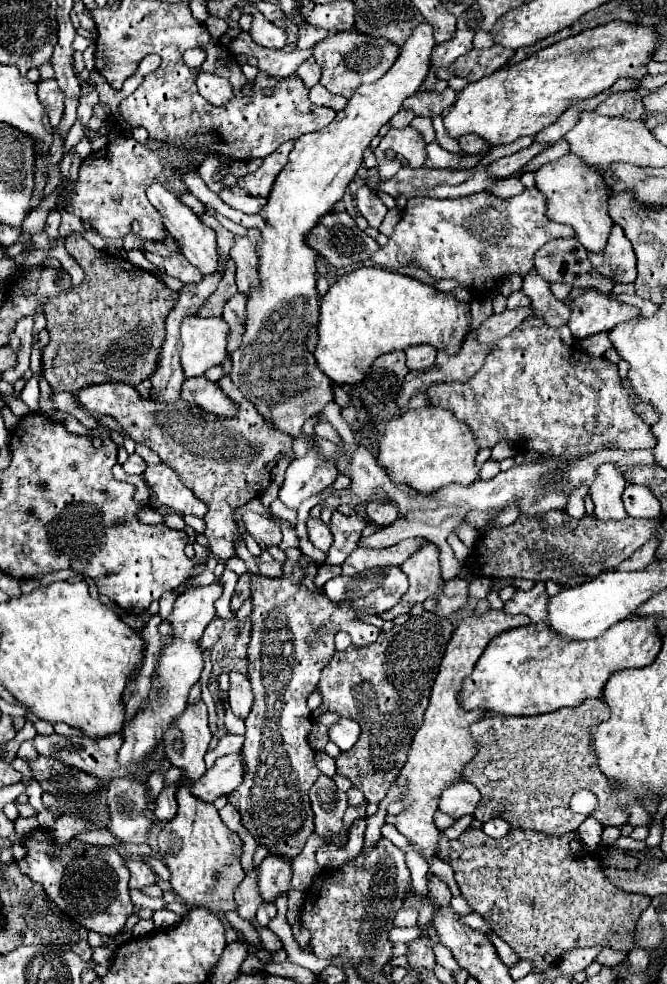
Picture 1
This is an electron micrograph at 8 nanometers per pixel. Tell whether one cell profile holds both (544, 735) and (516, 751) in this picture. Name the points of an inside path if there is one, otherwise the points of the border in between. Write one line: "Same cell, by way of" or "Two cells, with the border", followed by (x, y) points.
Same cell, by way of (529, 738)

